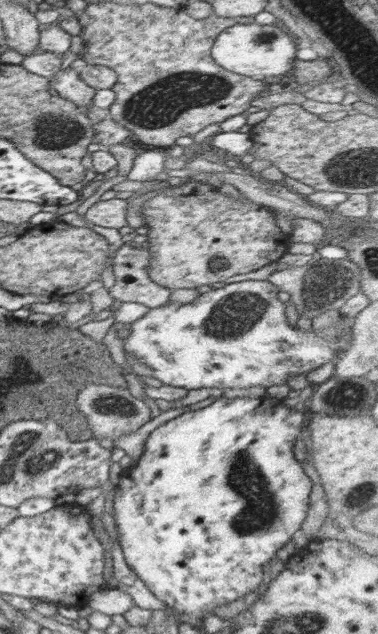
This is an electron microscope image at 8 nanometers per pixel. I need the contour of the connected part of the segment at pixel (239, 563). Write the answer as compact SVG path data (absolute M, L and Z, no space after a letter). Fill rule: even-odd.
M268 395L253 398L221 398L195 411L185 412L174 419L169 419L163 425L153 430L145 443L145 450L133 469L126 469L120 477L120 483L115 488L114 519L117 523L118 540L127 564L145 582L147 588L161 599L169 608L183 614L199 618L207 618L217 614L217 609L227 602L244 597L245 594L263 587L263 564L270 562L276 552L291 541L295 532L301 528L310 505L311 479L303 471L301 463L294 457L294 444L306 428L309 419L307 414L295 411L279 400Z

